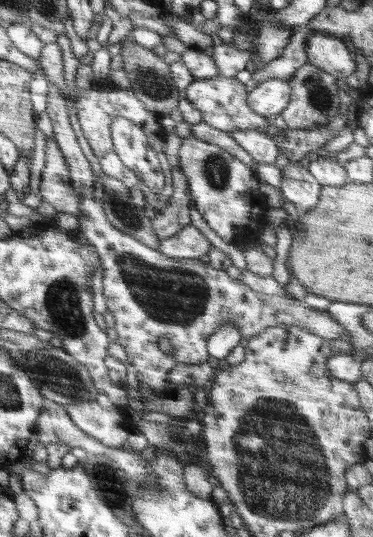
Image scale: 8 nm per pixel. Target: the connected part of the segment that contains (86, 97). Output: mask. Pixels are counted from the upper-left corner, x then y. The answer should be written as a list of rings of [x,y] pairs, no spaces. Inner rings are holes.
[[[94,84],[92,88],[82,90],[82,94],[80,94],[80,98],[78,98],[78,102],[76,102],[75,107],[77,109],[77,117],[84,137],[88,140],[94,155],[96,155],[99,159],[103,173],[109,177],[114,177],[115,179],[122,181],[124,186],[128,189],[137,187],[144,191],[144,199],[146,203],[149,203],[149,209],[152,209],[152,214],[156,214],[166,208],[168,203],[170,203],[170,196],[172,196],[173,182],[170,172],[171,166],[168,164],[166,154],[162,151],[165,136],[167,134],[160,124],[162,116],[156,112],[146,109],[144,104],[140,102],[134,93],[131,93],[129,90],[123,89],[119,86],[102,86],[102,88],[100,88],[100,86]],[[95,92],[97,93],[95,94]],[[118,117],[126,117],[126,119],[130,120],[134,123],[134,125],[138,125],[140,129],[143,129],[149,144],[157,153],[157,157],[159,159],[159,163],[161,164],[161,169],[165,178],[164,188],[159,192],[149,190],[143,182],[136,177],[135,173],[122,163],[122,160],[115,152],[110,127],[112,122]]]

